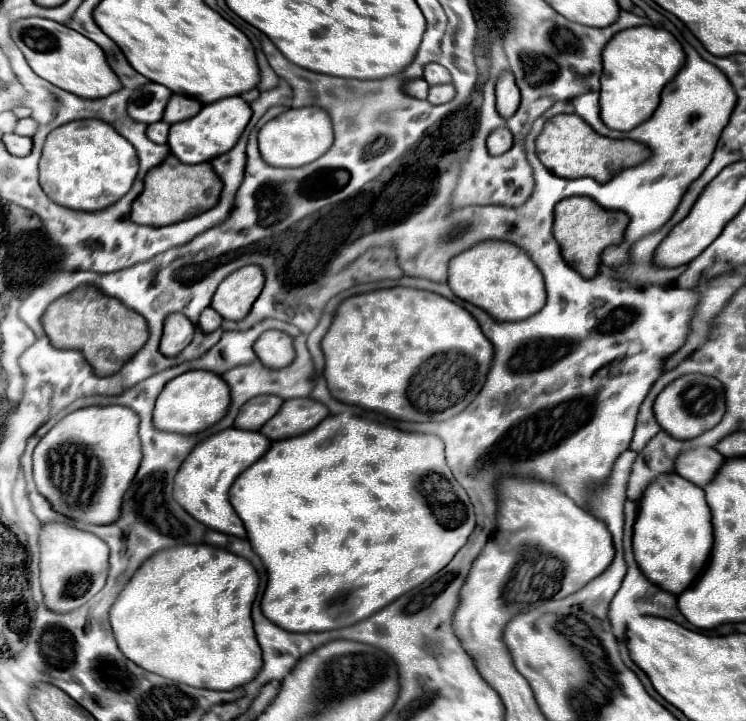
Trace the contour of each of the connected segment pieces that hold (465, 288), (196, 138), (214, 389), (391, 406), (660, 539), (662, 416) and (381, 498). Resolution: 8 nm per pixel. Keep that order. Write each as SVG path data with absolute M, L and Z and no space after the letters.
M501 240L481 242L451 258L447 284L457 298L483 308L489 312L489 316L493 316L493 320L501 322L525 320L537 314L547 300L539 268L529 260L529 256L525 256L521 248Z
M241 96L217 100L213 104L203 106L197 116L183 120L181 124L173 124L169 130L169 148L183 164L209 162L221 154L229 152L237 144L249 118L251 118L251 108Z
M191 370L173 378L163 388L163 394L157 398L153 422L157 428L165 432L175 432L185 436L199 434L217 424L229 412L229 404L231 404L231 392L221 376L205 370Z
M387 288L387 290L375 290L375 292L367 292L367 294L357 294L351 296L347 300L343 300L337 308L335 320L329 328L329 332L325 334L323 342L321 342L323 354L325 354L325 380L327 386L331 390L331 396L339 402L345 404L353 404L353 406L361 406L367 410L377 410L377 412L385 412L389 418L393 420L407 420L407 422L443 422L449 420L453 416L457 416L459 412L463 412L481 392L487 374L489 374L489 366L493 362L493 346L491 342L485 338L485 334L481 332L477 320L459 304L435 294L435 292L427 292L427 290L415 290L415 288Z
M677 474L659 476L653 484L649 484L639 502L639 516L633 526L633 554L637 566L641 566L641 572L647 576L647 580L657 584L661 590L679 596L685 588L689 588L693 578L705 566L711 546L713 546L713 528L711 528L711 512L709 506L705 504L705 492L695 484L681 480L681 476Z
M685 374L673 380L655 400L655 418L659 426L677 440L691 440L715 428L725 414L725 392L719 380L703 374Z
M347 412L337 416L327 416L313 432L305 432L305 436L293 436L293 440L279 440L273 442L269 452L257 460L251 468L247 468L233 484L229 492L231 506L235 508L237 516L243 520L247 538L253 550L261 556L263 566L267 568L267 586L261 598L261 610L273 624L285 628L287 632L325 632L335 628L345 628L355 622L361 622L375 614L377 610L385 608L405 592L413 590L441 568L455 556L455 552L467 542L467 536L475 528L475 514L465 490L453 480L449 466L445 462L443 444L433 434L417 434L417 432L403 432L391 426L383 426L377 422L369 422Z

